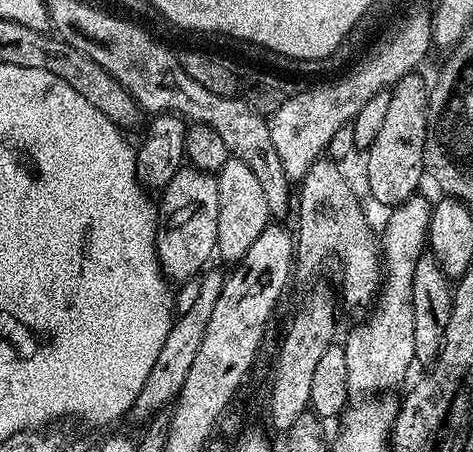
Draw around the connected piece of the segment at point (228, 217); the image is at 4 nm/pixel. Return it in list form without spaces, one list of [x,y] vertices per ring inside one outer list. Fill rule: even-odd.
[[[229,157],[226,165],[217,172],[218,185],[218,241],[217,256],[228,261],[230,265],[238,263],[261,236],[262,229],[269,226],[270,209],[258,179],[242,161]]]

